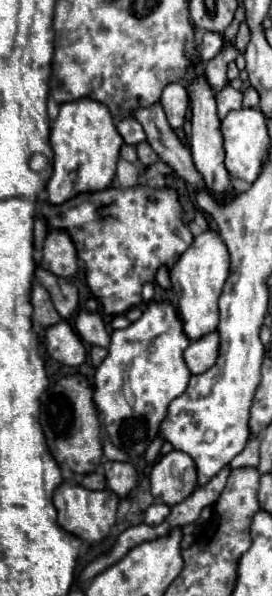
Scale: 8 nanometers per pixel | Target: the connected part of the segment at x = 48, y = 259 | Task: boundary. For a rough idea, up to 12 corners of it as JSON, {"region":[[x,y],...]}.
{"region":[[49,231],[39,265],[65,279],[77,273],[67,231]]}

